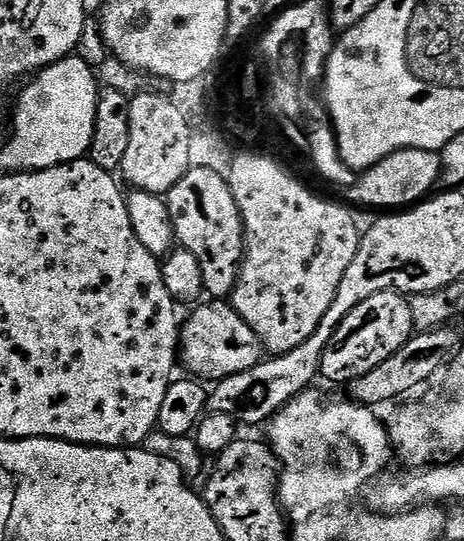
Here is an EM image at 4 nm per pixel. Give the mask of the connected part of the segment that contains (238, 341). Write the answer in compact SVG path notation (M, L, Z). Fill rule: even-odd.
M206 300L195 305L191 310L194 311L191 312L190 319L187 322L185 319L180 326L180 362L181 365L186 365L187 375L198 380L210 378L211 383L216 383L228 376L236 376L236 372L248 372L248 368L263 361L264 351L261 340L256 336L256 332L252 332L252 328L248 328L248 324L244 324L240 312L236 312L229 301Z

